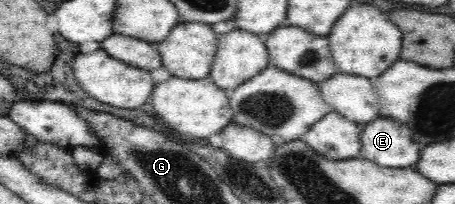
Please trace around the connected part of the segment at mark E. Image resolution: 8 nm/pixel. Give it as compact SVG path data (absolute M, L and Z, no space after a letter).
M378 116L361 126L360 156L384 168L414 166L420 148L412 136L410 127Z

